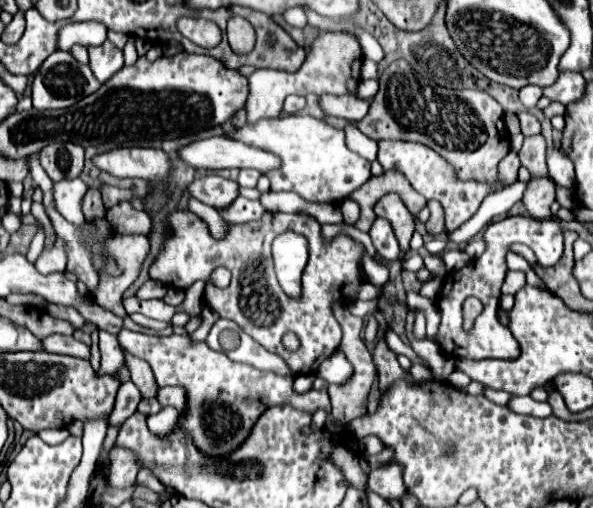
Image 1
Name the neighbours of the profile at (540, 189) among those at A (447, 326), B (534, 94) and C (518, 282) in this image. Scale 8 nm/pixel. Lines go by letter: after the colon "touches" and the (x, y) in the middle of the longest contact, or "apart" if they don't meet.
A: touches (540, 220)
B: apart
C: apart

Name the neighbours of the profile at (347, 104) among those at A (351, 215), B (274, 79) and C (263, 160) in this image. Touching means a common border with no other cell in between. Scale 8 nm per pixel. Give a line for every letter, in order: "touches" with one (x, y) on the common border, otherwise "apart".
A: apart
B: touches (336, 94)
C: apart

